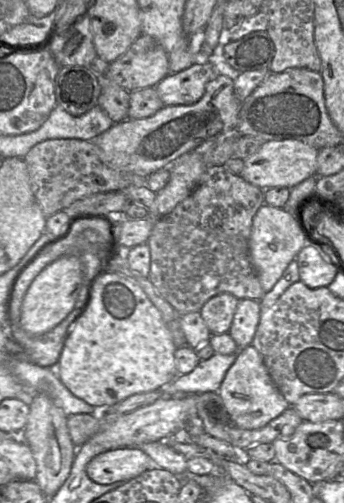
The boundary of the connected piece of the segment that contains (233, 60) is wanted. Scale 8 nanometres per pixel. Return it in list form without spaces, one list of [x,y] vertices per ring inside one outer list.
[[[266,30],[255,31],[221,46],[221,55],[232,68],[243,73],[268,69],[275,47]]]

